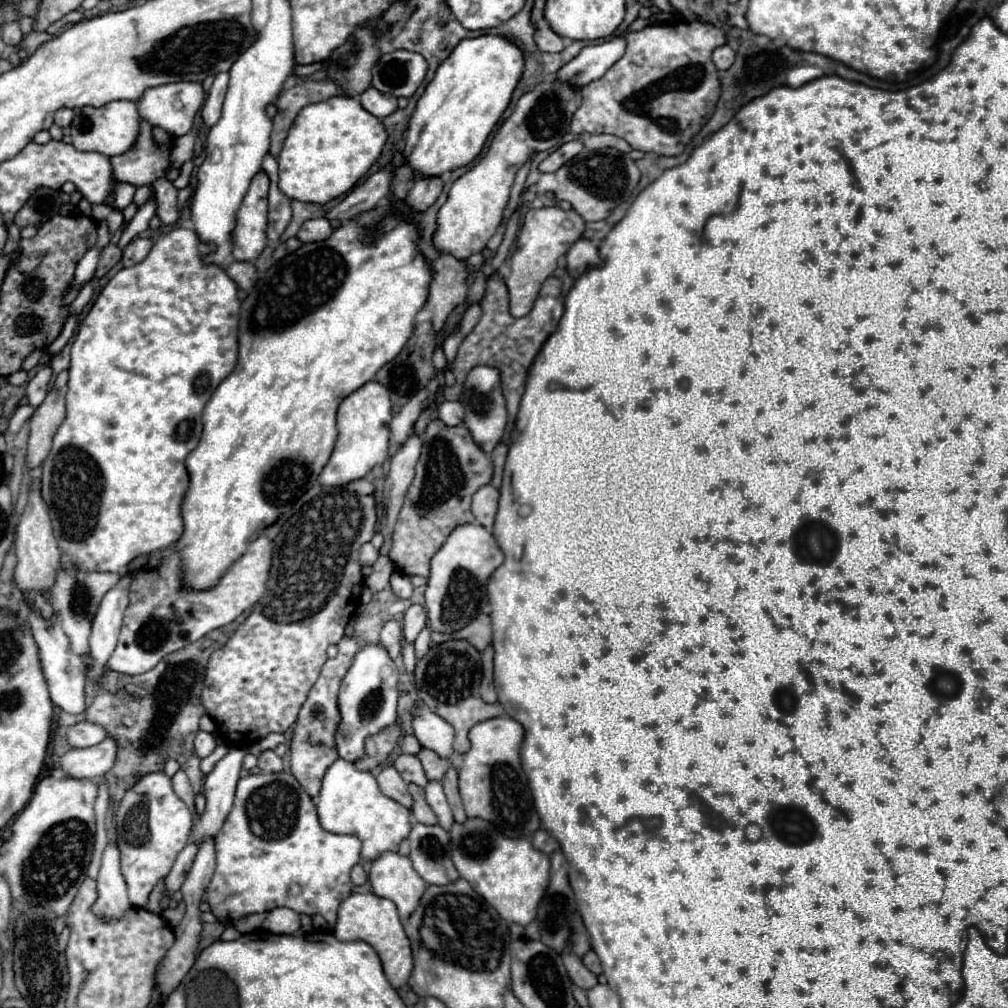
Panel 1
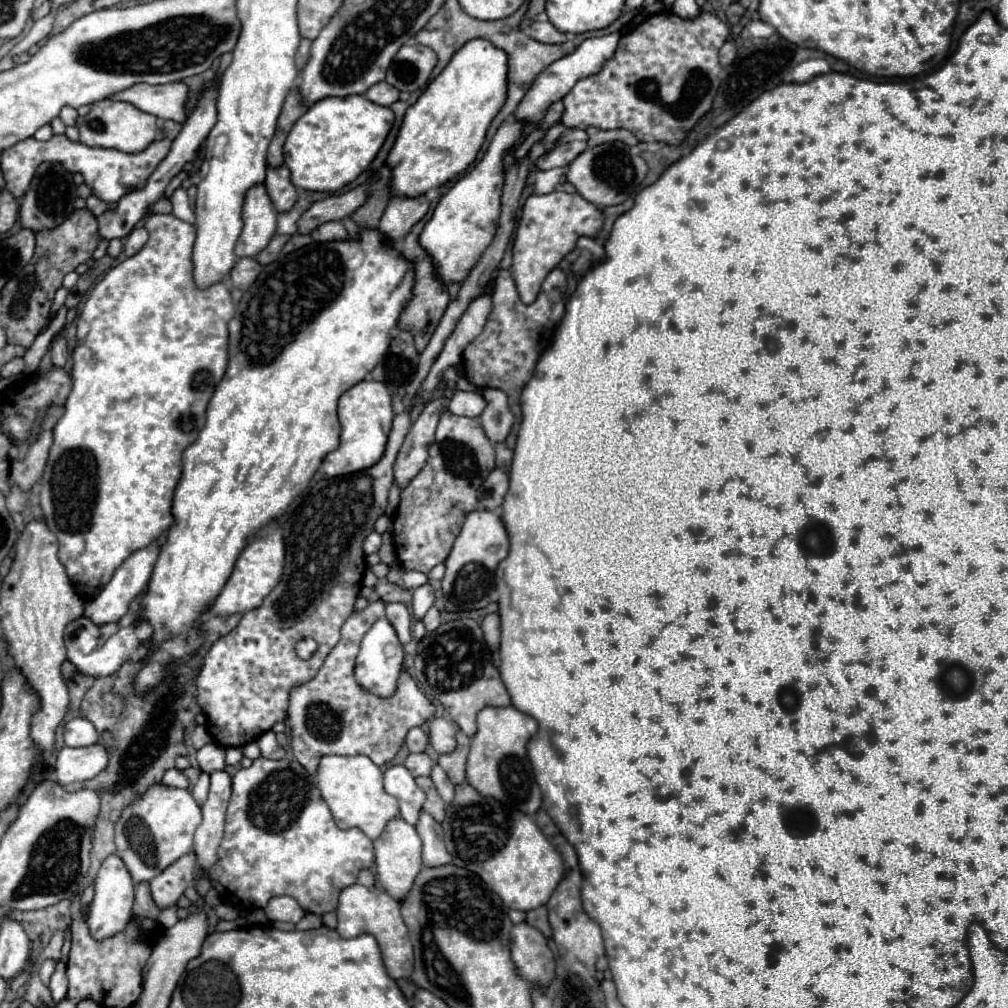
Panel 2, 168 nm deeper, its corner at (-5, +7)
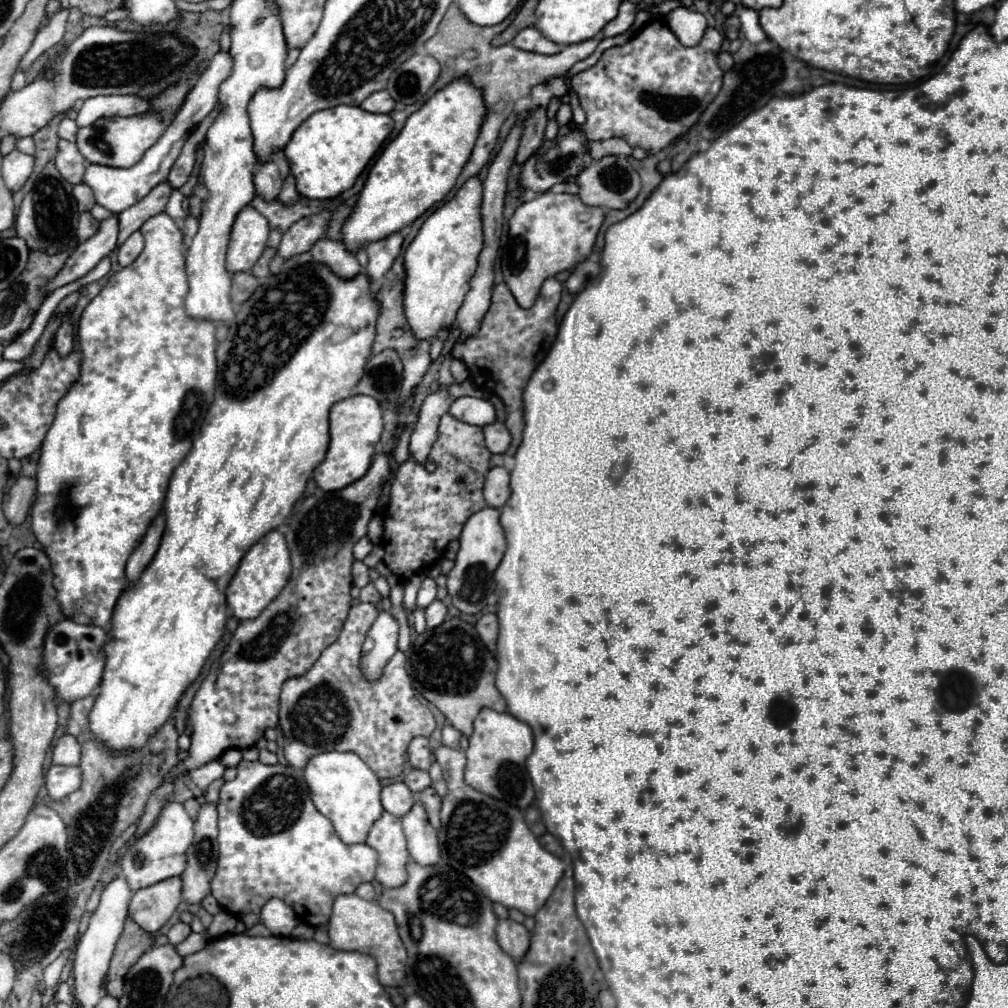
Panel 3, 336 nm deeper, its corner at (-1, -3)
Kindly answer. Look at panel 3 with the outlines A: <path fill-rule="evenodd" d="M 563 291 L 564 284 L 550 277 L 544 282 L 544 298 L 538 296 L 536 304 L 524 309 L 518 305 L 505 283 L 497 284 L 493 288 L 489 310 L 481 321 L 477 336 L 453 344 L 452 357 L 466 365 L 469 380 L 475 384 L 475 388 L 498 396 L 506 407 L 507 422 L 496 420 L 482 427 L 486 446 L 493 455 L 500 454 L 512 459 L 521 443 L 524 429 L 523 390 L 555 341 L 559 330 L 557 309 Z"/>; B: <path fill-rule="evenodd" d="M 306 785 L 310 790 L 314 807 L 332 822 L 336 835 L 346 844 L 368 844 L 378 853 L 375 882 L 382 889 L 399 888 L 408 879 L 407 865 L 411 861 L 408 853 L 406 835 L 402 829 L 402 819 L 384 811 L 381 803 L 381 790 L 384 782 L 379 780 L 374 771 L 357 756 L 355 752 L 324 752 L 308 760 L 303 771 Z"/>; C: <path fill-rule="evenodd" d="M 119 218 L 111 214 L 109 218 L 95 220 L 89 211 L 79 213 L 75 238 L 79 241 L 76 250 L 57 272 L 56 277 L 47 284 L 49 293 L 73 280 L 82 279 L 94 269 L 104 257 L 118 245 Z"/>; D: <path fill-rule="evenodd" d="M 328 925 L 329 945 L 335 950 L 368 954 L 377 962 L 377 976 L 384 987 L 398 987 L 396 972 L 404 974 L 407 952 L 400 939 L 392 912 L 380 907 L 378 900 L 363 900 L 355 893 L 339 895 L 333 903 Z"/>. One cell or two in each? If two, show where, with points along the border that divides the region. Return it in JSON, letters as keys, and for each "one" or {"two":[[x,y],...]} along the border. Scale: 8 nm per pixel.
{"A":{"two":[[507,421],[506,426],[510,435],[510,443],[505,450],[505,455]]},"B":{"two":[[384,811],[368,830],[365,842]]},"C":{"two":[[99,221],[95,232],[79,243]]},"D":"one"}

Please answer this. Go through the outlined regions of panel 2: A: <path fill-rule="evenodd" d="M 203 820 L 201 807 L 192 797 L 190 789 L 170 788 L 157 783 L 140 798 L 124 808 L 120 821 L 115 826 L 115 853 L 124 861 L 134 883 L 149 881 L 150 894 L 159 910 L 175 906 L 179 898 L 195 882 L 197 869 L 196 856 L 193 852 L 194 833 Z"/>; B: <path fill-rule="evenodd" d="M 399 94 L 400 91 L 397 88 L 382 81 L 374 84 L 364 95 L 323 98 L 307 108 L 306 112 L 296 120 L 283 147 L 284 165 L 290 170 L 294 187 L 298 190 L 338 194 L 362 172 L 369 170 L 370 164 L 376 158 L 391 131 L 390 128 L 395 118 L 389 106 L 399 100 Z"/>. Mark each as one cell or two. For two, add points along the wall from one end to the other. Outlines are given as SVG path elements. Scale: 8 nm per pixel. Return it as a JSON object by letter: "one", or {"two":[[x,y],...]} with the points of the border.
{"A":{"two":[[192,851],[185,853],[148,880]]},"B":{"two":[[363,95],[379,105],[386,105],[388,107]]}}

